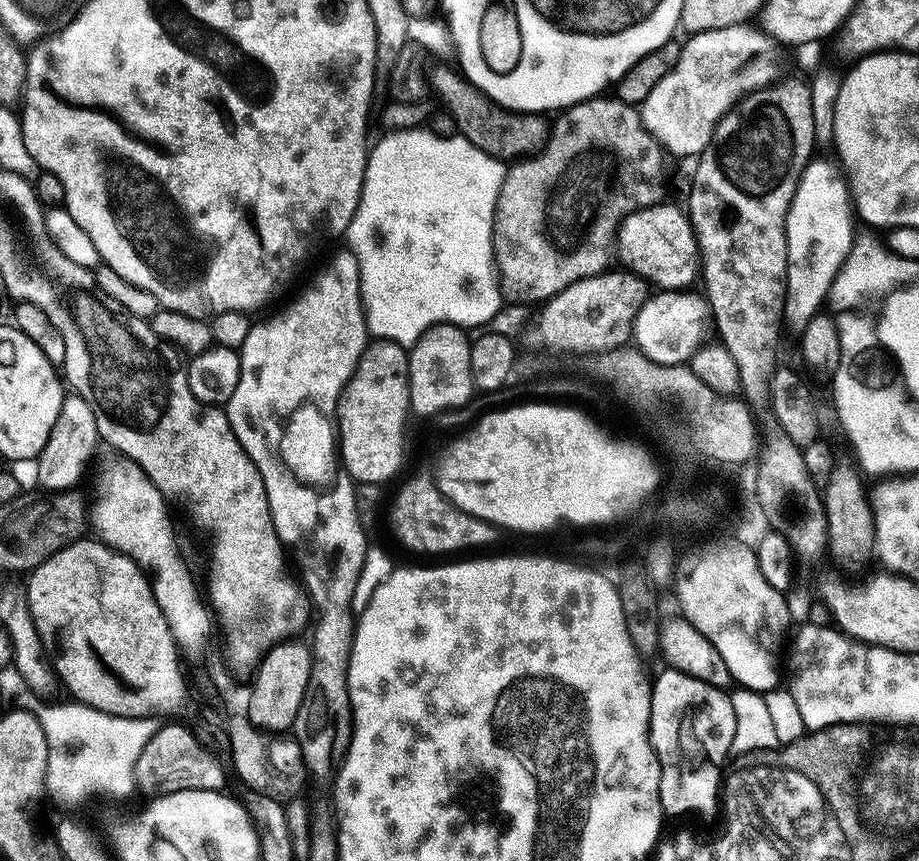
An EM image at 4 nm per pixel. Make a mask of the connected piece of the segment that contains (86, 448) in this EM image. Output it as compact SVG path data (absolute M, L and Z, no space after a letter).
M75 394L65 395L62 410L58 410L58 422L54 422L54 430L50 430L50 438L34 464L36 476L44 487L41 489L52 494L75 489L76 482L99 440L98 426L94 418L94 410L90 410L90 402Z

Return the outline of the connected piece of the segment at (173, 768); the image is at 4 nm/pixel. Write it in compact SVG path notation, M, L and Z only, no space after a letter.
M168 722L157 727L156 733L146 742L142 754L138 754L138 762L134 766L137 789L142 793L163 794L165 792L181 792L182 790L221 791L225 786L224 772L218 761L207 752L200 743L195 731L190 727L183 728L180 722Z

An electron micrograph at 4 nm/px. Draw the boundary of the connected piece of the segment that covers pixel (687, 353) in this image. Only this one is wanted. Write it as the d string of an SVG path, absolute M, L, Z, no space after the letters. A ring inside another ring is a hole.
M660 290L649 295L636 315L634 344L659 364L682 364L705 346L710 336L712 310L708 301L696 290ZM657 295L657 296L656 296Z

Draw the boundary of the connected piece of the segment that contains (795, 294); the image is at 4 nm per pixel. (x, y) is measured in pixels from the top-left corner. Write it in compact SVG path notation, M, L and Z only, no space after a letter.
M819 158L809 161L799 180L798 190L791 200L790 210L787 212L787 290L783 306L783 327L787 333L789 331L793 336L803 333L809 325L810 318L816 316L821 309L819 308L821 304L823 306L825 303L833 280L852 248L854 239L852 220L854 221L854 212L847 183L828 163Z

